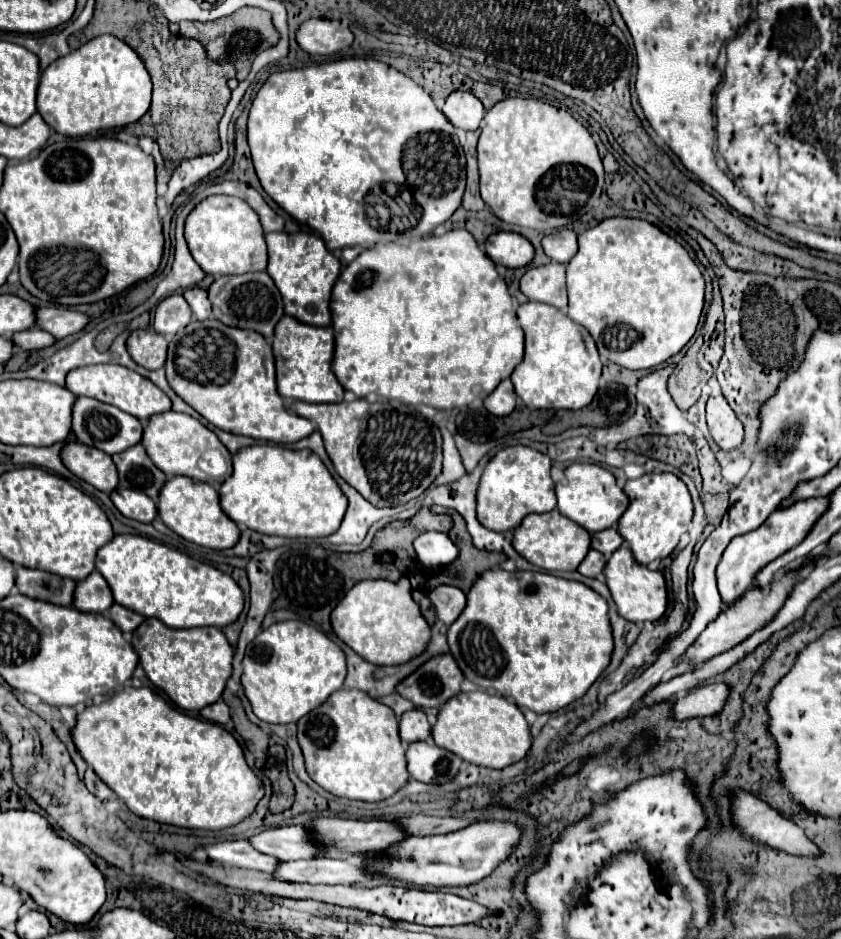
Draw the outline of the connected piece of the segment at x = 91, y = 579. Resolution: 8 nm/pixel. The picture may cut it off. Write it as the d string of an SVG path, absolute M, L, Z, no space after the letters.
M92 572L86 580L78 582L74 606L84 612L106 612L114 604L112 590L108 582L98 574Z

